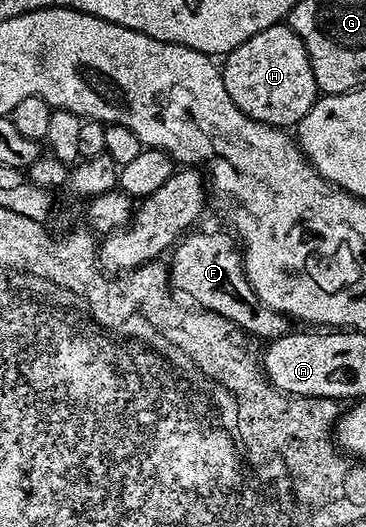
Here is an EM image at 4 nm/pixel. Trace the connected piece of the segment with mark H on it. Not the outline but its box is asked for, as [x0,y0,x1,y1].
[220,23,319,130]

